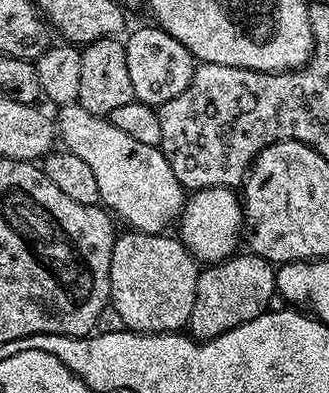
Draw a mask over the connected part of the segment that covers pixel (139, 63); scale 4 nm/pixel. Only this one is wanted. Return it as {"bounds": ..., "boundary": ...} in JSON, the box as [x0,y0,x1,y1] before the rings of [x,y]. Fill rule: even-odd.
{"bounds":[124,26,196,108],"boundary":[[[161,26],[140,27],[134,38],[125,39],[124,45],[128,56],[128,77],[132,80],[132,92],[137,101],[157,108],[188,88],[196,69],[196,59],[180,40],[164,32]]]}

